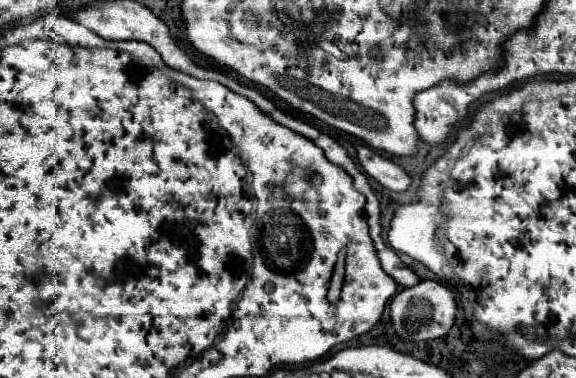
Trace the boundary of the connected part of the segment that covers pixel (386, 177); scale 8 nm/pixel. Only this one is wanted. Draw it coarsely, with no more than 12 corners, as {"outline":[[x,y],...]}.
{"outline":[[366,145],[354,149],[362,169],[390,191],[406,191],[410,177]]}

